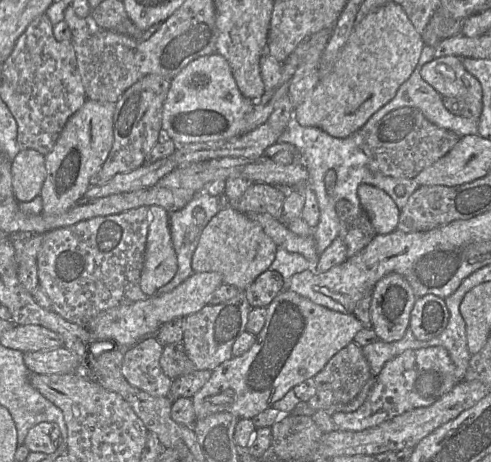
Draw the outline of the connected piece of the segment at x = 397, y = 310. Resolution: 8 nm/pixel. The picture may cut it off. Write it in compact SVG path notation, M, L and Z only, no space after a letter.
M389 273L376 283L370 316L379 340L394 342L404 336L416 298L409 282L398 273Z

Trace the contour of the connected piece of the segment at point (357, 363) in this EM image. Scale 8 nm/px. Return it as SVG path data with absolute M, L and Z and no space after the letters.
M350 342L337 352L314 378L317 390L333 392L335 404L350 402L372 377L362 347Z

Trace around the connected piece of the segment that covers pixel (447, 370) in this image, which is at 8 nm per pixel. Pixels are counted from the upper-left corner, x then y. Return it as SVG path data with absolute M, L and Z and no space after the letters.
M442 346L408 349L385 363L363 404L354 412L332 412L337 430L362 431L409 410L429 406L458 382L455 365Z

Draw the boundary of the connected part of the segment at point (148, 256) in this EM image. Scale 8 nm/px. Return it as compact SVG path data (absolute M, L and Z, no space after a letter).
M149 206L150 222L146 240L140 288L148 297L168 284L175 276L178 264L173 247L170 214L161 206Z

